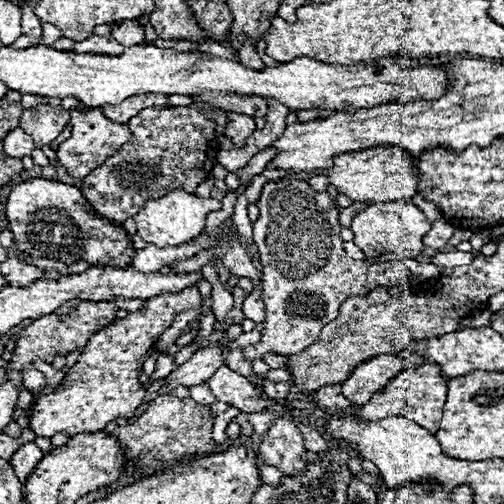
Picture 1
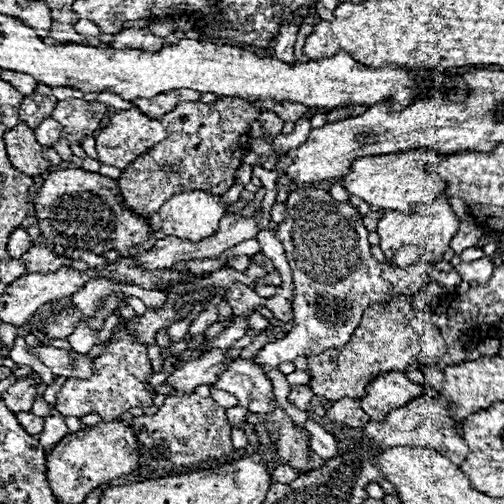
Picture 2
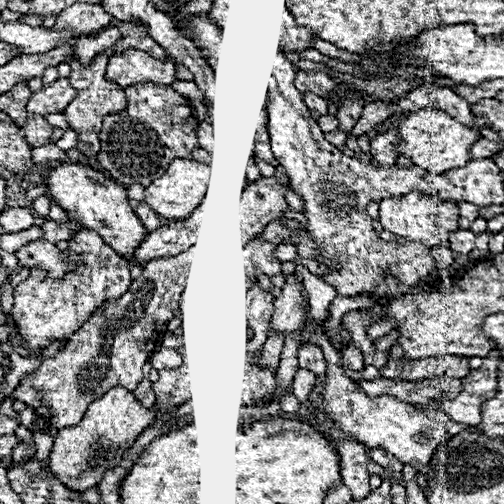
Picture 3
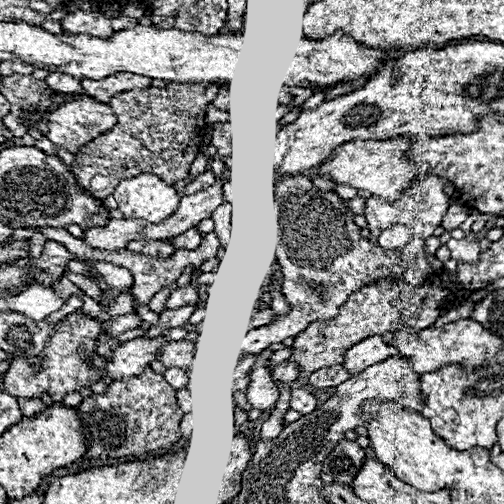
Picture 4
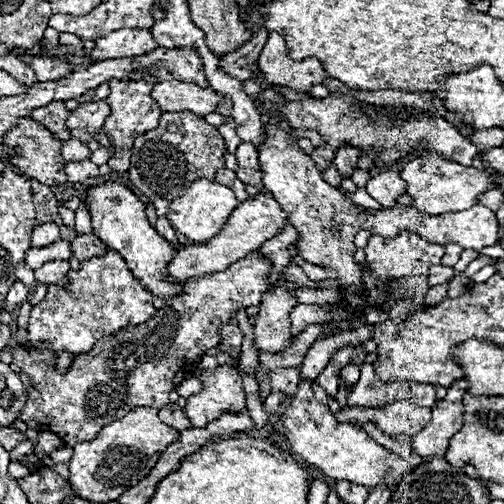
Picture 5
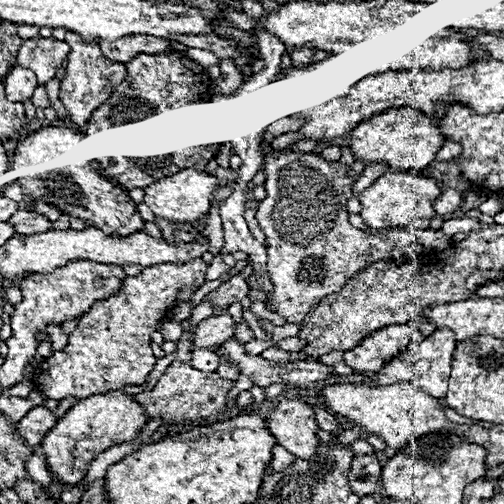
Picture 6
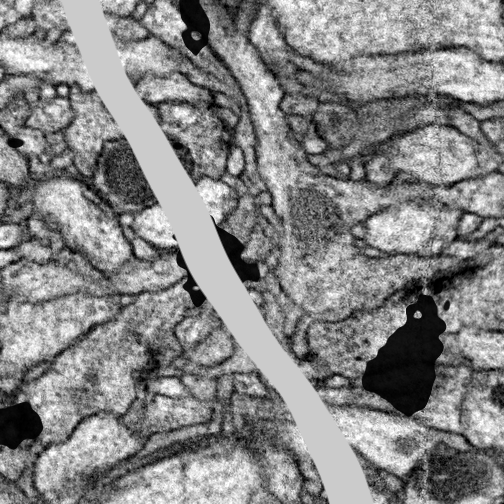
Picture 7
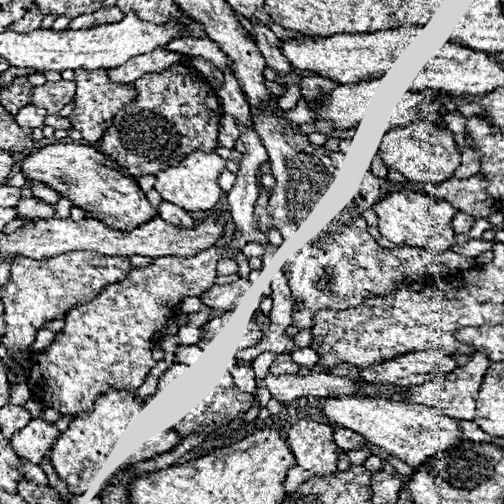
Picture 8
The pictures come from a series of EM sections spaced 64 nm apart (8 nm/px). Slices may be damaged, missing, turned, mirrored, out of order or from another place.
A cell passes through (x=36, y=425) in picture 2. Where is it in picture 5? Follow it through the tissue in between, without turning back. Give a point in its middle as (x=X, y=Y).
(x=8, y=438)

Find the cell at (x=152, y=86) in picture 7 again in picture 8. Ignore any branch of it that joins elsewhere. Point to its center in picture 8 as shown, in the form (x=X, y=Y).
(x=158, y=60)

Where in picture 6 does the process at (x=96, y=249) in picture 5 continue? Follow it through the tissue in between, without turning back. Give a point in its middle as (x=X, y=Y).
(x=28, y=223)

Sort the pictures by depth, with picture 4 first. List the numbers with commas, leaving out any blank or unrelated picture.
4, 2, 1, 6, 8, 7, 3, 5

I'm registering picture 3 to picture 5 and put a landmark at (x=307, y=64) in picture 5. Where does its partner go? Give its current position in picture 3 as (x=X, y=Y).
(x=304, y=34)

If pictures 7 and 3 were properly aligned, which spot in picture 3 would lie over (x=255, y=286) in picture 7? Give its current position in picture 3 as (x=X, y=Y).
(x=282, y=269)

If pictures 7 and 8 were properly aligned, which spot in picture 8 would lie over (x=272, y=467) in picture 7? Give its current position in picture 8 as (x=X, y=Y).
(x=307, y=444)

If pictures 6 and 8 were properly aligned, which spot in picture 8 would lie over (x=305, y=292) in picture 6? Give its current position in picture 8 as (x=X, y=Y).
(x=318, y=303)

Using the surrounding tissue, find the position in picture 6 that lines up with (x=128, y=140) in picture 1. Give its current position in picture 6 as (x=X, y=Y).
(x=125, y=82)

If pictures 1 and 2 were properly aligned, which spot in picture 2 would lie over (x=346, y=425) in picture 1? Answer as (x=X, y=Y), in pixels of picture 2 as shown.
(x=364, y=443)

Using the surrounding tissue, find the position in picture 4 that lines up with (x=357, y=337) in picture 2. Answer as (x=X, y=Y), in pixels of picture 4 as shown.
(x=345, y=313)

